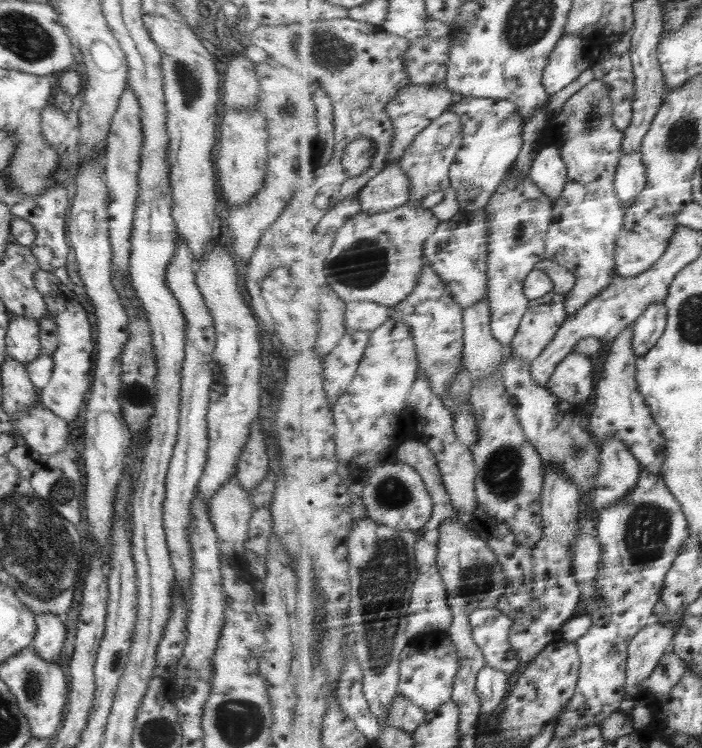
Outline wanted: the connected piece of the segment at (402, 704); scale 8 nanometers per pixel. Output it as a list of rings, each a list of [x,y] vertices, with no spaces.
[[[398,695],[393,702],[393,711],[386,720],[382,720],[382,728],[392,725],[408,732],[416,732],[418,728],[429,720],[429,713],[425,708],[418,706],[410,697]]]

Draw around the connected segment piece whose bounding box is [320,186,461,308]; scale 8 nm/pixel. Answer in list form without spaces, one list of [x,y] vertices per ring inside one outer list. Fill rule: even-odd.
[[[454,187],[446,190],[444,202],[433,209],[418,208],[409,202],[404,206],[380,212],[372,215],[369,212],[361,212],[358,216],[350,219],[344,228],[335,232],[335,239],[332,253],[321,261],[320,265],[328,278],[328,286],[332,287],[339,296],[349,304],[352,302],[376,301],[390,308],[402,304],[418,290],[422,284],[422,276],[425,270],[430,267],[430,260],[426,257],[426,243],[430,236],[433,236],[442,223],[454,218],[461,212],[461,204],[458,200],[458,191]]]

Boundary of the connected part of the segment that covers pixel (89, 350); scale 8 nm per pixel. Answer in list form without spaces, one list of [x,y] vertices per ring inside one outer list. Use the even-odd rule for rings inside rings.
[[[39,269],[34,278],[36,288],[46,302],[47,314],[56,323],[58,346],[53,352],[53,372],[45,389],[39,390],[39,403],[66,422],[72,422],[80,414],[80,406],[89,400],[93,382],[90,368],[94,363],[95,349],[92,343],[92,326],[88,314],[68,287],[62,286],[53,272]]]

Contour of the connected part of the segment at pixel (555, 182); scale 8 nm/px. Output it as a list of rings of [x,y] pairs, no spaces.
[[[550,142],[535,160],[530,176],[548,196],[556,200],[562,196],[569,179],[569,166],[555,142]]]

